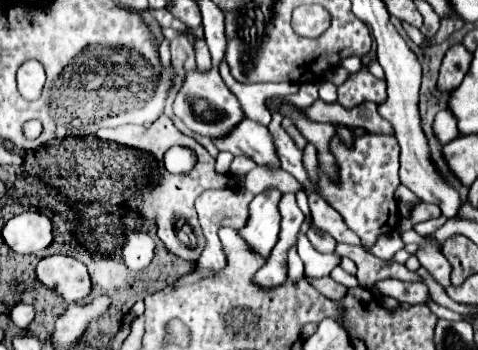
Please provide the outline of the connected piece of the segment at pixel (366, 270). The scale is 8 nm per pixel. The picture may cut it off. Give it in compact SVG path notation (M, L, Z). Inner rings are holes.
M336 244L336 254L338 256L348 256L356 262L358 266L358 280L362 288L370 288L374 282L384 280L384 278L398 278L398 280L420 280L414 272L406 270L404 264L396 264L392 260L380 260L366 252L360 246L348 246L348 244Z

